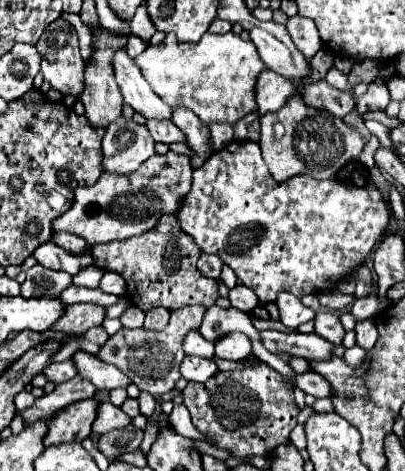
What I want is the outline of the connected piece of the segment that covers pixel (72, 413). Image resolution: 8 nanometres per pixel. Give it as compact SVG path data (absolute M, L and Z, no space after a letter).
M83 399L65 407L49 423L49 431L43 443L47 447L55 443L67 443L67 441L81 443L91 433L91 423L95 421L97 407L99 407L99 401L95 399Z

